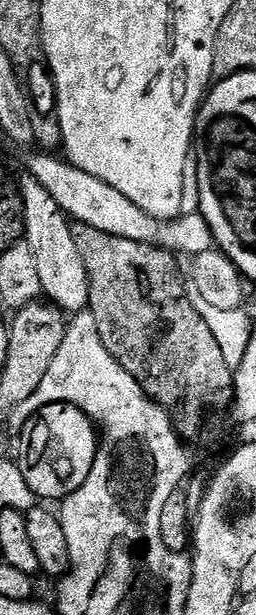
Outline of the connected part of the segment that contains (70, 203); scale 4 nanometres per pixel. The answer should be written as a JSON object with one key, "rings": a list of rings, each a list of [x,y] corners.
{"rings":[[[30,151],[34,152],[26,156],[25,171],[35,176],[40,186],[44,186],[48,194],[52,194],[56,206],[60,206],[60,210],[66,213],[71,221],[86,224],[90,228],[116,238],[124,238],[141,244],[154,244],[157,248],[165,248],[166,251],[175,254],[183,252],[187,258],[215,251],[214,235],[201,211],[187,216],[181,215],[174,220],[157,220],[152,218],[152,214],[144,214],[144,210],[140,210],[140,206],[136,206],[132,198],[124,198],[124,194],[120,194],[116,186],[108,186],[108,182],[100,178],[92,178],[92,174],[80,170],[75,164],[65,159],[57,160],[54,157],[57,155],[49,151]]]}

